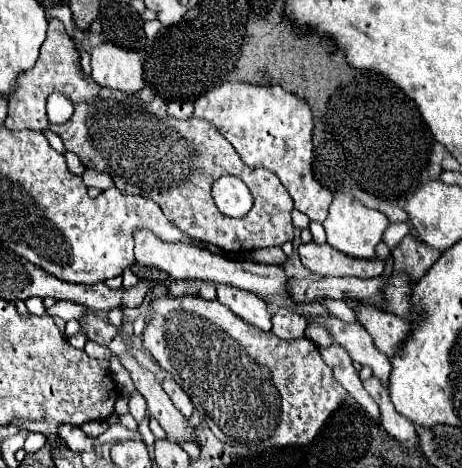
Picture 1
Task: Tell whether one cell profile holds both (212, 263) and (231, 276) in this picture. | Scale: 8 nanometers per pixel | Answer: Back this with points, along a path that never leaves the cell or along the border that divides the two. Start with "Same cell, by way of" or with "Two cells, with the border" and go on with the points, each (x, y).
Same cell, by way of (224, 264)

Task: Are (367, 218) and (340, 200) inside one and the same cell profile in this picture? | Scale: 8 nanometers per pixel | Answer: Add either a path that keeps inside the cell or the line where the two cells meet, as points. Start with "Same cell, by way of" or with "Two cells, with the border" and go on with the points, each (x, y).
Same cell, by way of (353, 209)

